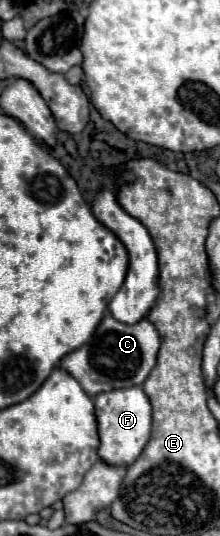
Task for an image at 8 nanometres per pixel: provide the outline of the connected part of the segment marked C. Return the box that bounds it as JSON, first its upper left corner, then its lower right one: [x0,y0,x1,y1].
[60,314,160,396]

